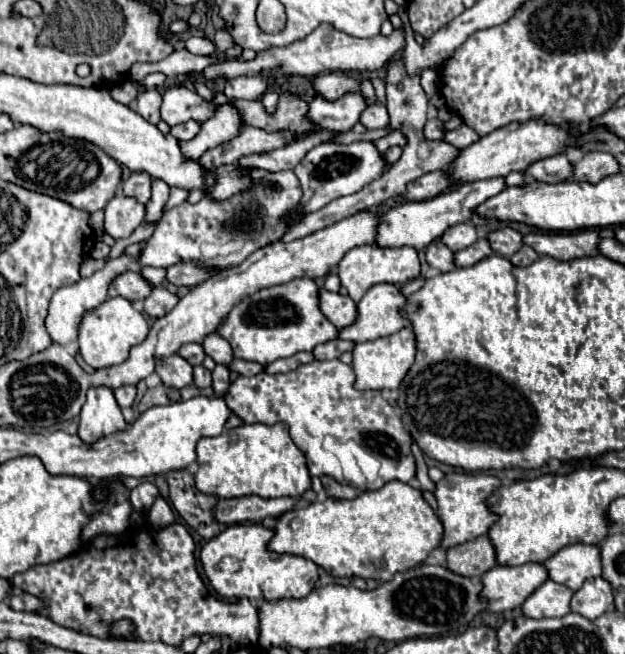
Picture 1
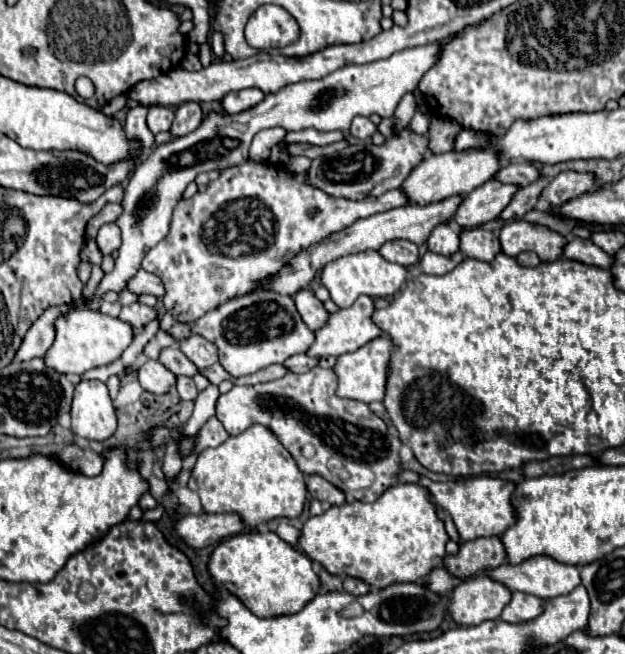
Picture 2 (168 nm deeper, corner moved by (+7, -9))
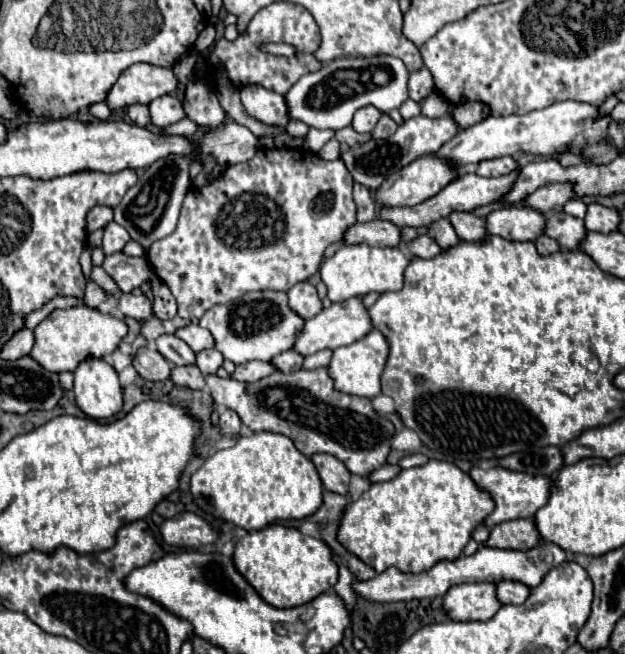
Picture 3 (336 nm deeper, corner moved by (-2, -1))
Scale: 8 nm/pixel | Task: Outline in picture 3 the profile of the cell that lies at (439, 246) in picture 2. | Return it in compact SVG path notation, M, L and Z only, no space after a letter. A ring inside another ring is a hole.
M437 220L437 224L433 224L433 240L441 246L441 248L451 248L455 244L459 244L459 238L453 230L453 226L449 224L449 220Z

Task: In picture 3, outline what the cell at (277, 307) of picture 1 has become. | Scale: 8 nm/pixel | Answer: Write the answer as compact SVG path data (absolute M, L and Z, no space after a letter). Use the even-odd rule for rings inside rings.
M249 292L245 296L241 296L235 302L229 304L217 304L217 308L209 308L209 312L205 312L199 320L199 326L207 328L213 334L215 340L215 348L233 364L245 364L249 360L271 360L273 356L291 350L299 332L303 330L303 318L299 318L289 306L287 306L287 294L285 292Z

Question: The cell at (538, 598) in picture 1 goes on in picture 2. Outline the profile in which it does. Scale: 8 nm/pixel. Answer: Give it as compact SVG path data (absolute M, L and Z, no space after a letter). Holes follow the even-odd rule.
M514 592L500 618L508 624L522 624L524 620L536 620L540 612L544 612L544 600L538 596L528 596L524 592Z

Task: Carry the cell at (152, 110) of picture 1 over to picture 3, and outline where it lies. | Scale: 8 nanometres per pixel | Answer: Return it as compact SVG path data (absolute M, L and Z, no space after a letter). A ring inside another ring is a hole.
M133 104L133 106L129 106L127 108L127 116L137 126L147 126L149 124L149 110L147 110L145 104Z

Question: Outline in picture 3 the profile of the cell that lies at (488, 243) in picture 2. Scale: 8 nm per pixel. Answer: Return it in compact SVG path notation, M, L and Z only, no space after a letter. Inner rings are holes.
M451 212L447 216L451 226L455 228L457 236L465 242L481 242L487 232L485 232L485 220L477 218L471 212Z

